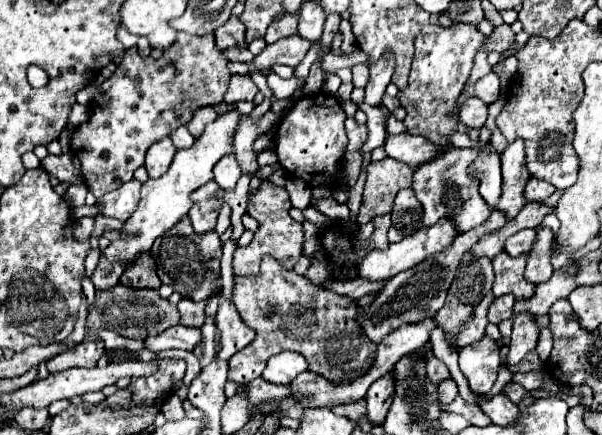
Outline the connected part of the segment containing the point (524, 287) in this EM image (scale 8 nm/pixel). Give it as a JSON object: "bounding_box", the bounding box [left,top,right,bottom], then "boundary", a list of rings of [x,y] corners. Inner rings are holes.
{"bounding_box":[492,252,536,298],"boundary":[[[506,252],[498,254],[494,264],[494,286],[492,292],[494,296],[504,296],[504,294],[514,294],[516,298],[530,298],[536,284],[524,278],[524,268],[528,262],[530,254],[520,254],[520,256],[508,256]]]}

